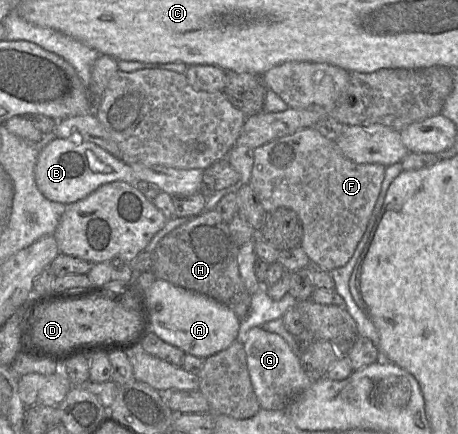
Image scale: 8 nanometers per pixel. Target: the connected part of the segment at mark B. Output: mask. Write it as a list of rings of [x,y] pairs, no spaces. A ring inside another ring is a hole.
[[[61,138],[53,139],[40,152],[34,173],[37,187],[44,197],[65,205],[84,199],[107,183],[123,181],[135,185],[139,181],[129,164],[114,157],[95,143],[82,139],[78,139],[78,141]],[[87,150],[91,150],[102,162],[104,165],[102,172],[93,172],[90,169],[86,157]]]

